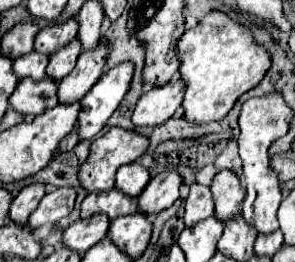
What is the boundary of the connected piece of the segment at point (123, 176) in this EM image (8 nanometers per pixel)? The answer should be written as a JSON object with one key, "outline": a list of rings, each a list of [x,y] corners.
{"outline":[[[138,161],[122,165],[116,173],[116,187],[132,197],[138,197],[138,193],[148,185],[150,171],[142,167]]]}

